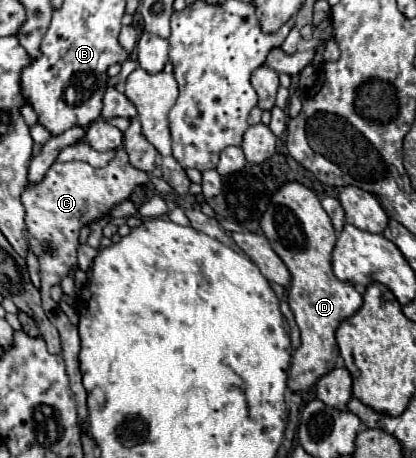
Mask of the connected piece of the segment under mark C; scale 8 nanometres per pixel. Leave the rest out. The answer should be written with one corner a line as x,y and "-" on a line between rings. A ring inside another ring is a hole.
124,149
116,151
116,157
106,167
92,167
84,161
70,161
60,163
54,161
54,165
48,169
44,179
36,185
28,183
28,187
22,193
22,205
26,207
26,239
30,251
40,261
40,279
42,279
42,305
48,315
48,319
56,325
62,339
62,357
66,361
66,373
70,377
70,389
74,391
76,403
78,403
78,423
82,433
88,433
88,409
86,409
86,391
82,387
82,375
78,369
78,329
68,321
68,317
62,313
56,301
50,297
50,289
54,285
60,285
60,281
70,273
70,269
76,265
76,249
78,249
78,237
80,229
96,219
106,217
112,207
118,203
130,199
136,187
148,183
148,175
144,171
138,171
130,165
128,155

